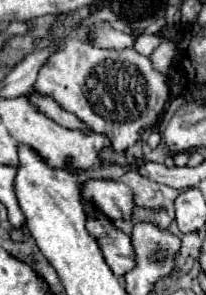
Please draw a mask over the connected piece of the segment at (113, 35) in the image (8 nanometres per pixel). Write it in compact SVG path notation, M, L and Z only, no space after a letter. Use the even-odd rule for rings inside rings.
M99 23L91 27L91 37L99 47L107 47L107 49L133 47L133 37L123 31L115 31L109 23Z

